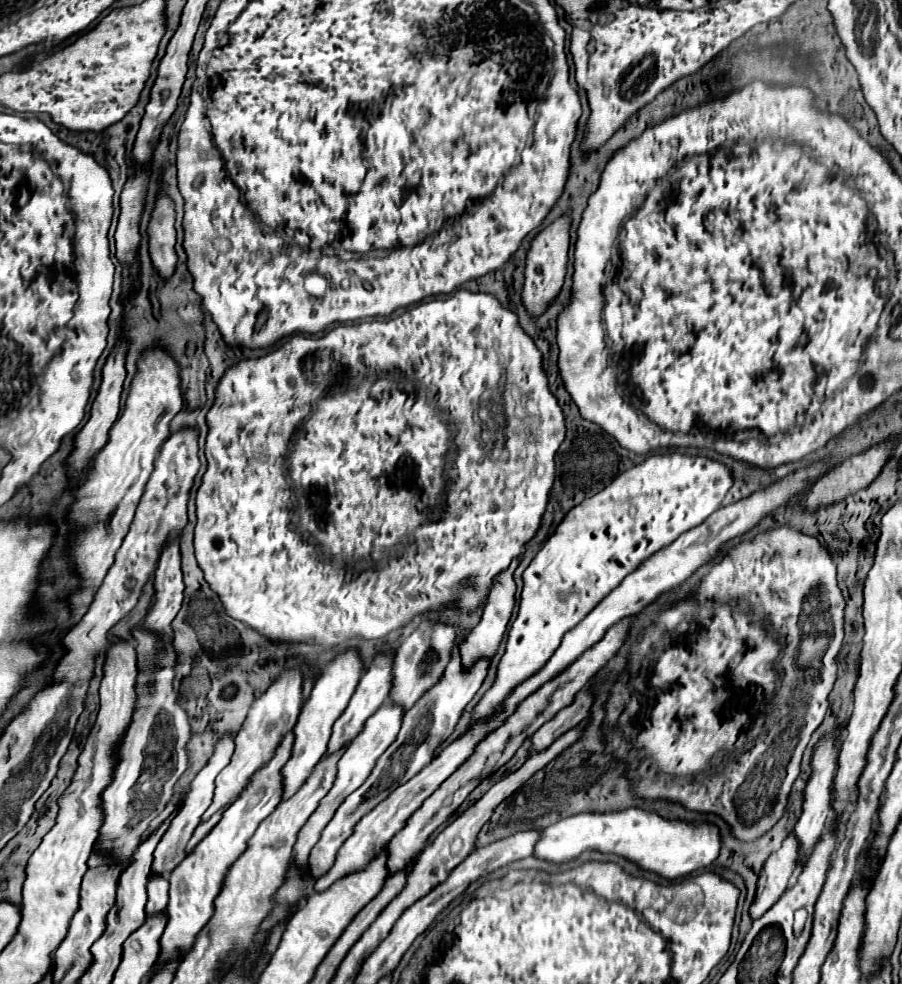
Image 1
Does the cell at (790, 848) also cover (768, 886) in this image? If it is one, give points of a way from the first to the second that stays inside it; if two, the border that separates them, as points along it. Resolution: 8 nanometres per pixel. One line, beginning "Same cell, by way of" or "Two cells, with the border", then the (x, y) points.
Same cell, by way of (779, 867)

